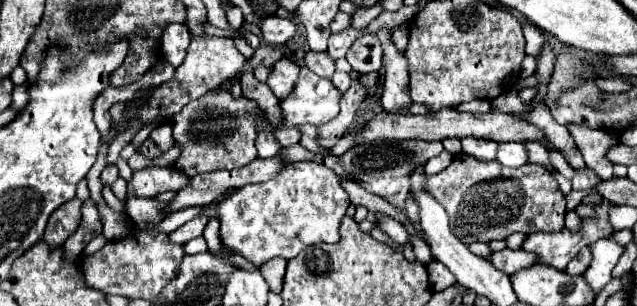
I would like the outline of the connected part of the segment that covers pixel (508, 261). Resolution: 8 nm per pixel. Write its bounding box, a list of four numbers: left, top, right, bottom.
[486,248,536,274]

